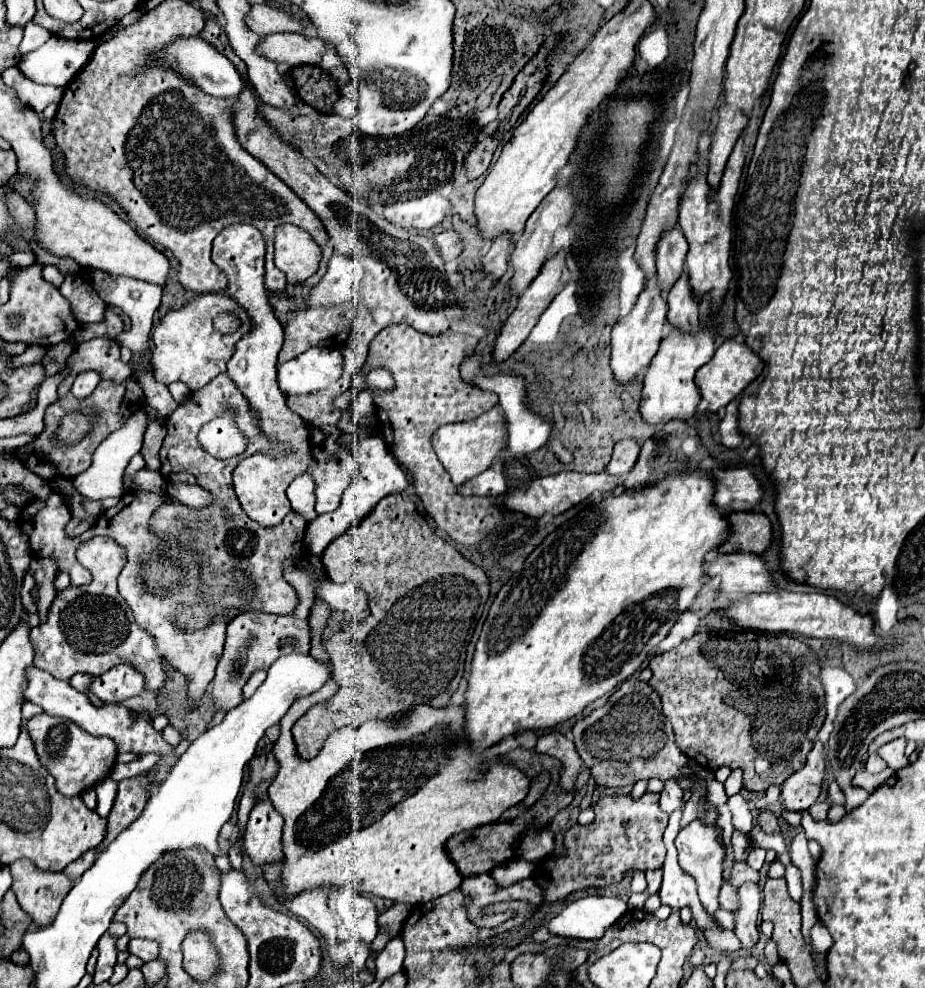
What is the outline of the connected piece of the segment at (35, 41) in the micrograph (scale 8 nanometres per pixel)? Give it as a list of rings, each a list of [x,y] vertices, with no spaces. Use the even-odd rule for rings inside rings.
[[[28,23],[24,27],[24,34],[20,43],[20,54],[26,55],[32,49],[38,49],[48,37],[50,37],[50,33],[46,29],[42,29],[42,27],[34,25],[34,23]]]

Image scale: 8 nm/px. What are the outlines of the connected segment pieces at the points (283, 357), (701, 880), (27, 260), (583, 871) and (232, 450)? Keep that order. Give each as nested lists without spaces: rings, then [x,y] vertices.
[[[272,295],[270,303],[276,309],[276,317],[280,323],[284,323],[284,345],[278,357],[278,365],[298,357],[310,347],[344,347],[346,341],[350,339],[352,323],[356,317],[356,301],[348,301],[342,307],[316,307],[316,309],[300,309],[294,307],[294,301],[284,297],[284,295]]]
[[[692,821],[676,837],[680,867],[696,879],[700,903],[702,903],[704,911],[708,913],[708,917],[712,917],[716,923],[718,923],[718,919],[714,913],[720,909],[718,893],[720,893],[720,885],[722,885],[722,861],[724,861],[724,847],[720,845],[720,833],[722,833],[720,827],[704,827],[700,821]]]
[[[20,251],[10,255],[10,265],[12,267],[22,267],[22,265],[32,265],[36,261],[34,251]]]
[[[646,791],[642,797],[608,795],[592,809],[596,819],[590,825],[574,825],[564,833],[564,853],[552,855],[537,866],[532,875],[544,891],[542,903],[566,899],[572,891],[588,887],[606,887],[620,883],[626,871],[658,869],[664,863],[666,847],[662,841],[668,815],[658,805],[658,793]]]
[[[224,415],[222,419],[218,417],[214,423],[208,423],[202,427],[198,435],[200,445],[214,457],[226,459],[240,455],[246,449],[246,439],[242,431],[234,423],[234,415]]]

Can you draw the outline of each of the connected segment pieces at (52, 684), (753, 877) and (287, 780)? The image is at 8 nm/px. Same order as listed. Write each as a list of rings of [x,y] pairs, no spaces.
[[[28,667],[26,671],[26,689],[24,689],[24,699],[26,701],[32,701],[36,705],[40,705],[48,715],[56,715],[56,717],[64,717],[64,719],[70,719],[74,723],[78,723],[84,731],[92,733],[92,735],[106,735],[110,739],[116,741],[118,745],[118,751],[120,753],[126,753],[126,751],[132,751],[132,753],[140,753],[140,755],[146,755],[146,753],[160,753],[162,755],[162,761],[152,769],[160,781],[164,779],[164,759],[166,757],[172,757],[172,751],[174,747],[170,747],[164,739],[162,739],[162,733],[158,733],[150,723],[146,723],[140,715],[132,717],[132,711],[126,709],[126,707],[116,707],[116,705],[104,705],[104,707],[94,707],[90,703],[90,699],[76,691],[68,681],[60,681],[52,675],[48,675],[46,671],[40,671],[36,667]]]
[[[736,863],[732,869],[732,875],[730,875],[730,883],[740,887],[740,883],[746,883],[746,881],[758,883],[758,871],[748,867],[748,863]]]
[[[330,677],[320,690],[295,701],[280,721],[280,739],[272,749],[280,763],[280,771],[270,785],[270,801],[284,817],[284,859],[280,869],[280,891],[276,891],[276,895],[292,899],[304,891],[312,891],[314,887],[336,885],[354,887],[362,895],[420,905],[458,889],[462,877],[452,859],[448,859],[448,839],[460,831],[498,821],[506,809],[522,803],[530,779],[518,767],[502,763],[494,763],[488,775],[480,777],[476,773],[474,763],[480,763],[482,757],[472,751],[464,735],[462,707],[412,707],[412,711],[398,719],[396,725],[390,721],[368,721],[358,729],[342,727],[324,741],[324,747],[314,759],[300,761],[296,757],[291,732],[294,723],[311,706],[333,696],[337,689]]]

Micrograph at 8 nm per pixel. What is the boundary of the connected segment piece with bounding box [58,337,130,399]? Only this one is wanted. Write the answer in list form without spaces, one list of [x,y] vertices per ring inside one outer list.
[[[96,337],[76,345],[66,363],[70,371],[68,377],[58,385],[58,399],[70,391],[76,375],[84,371],[96,371],[98,375],[102,375],[102,379],[114,383],[122,383],[124,379],[130,377],[130,365],[120,361],[118,341],[106,337]]]

